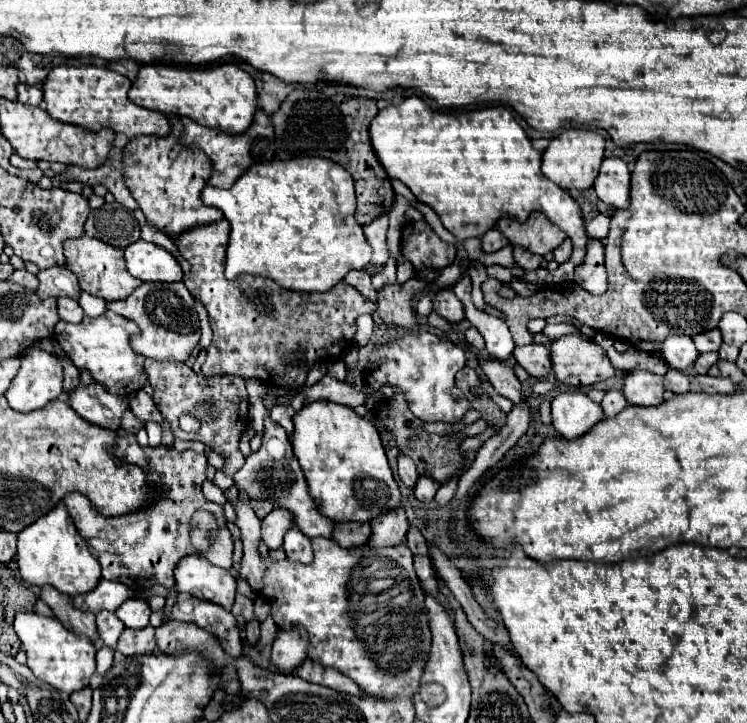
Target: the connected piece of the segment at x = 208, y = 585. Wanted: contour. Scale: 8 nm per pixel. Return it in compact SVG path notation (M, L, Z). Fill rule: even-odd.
M190 554L178 562L174 574L178 580L178 592L214 602L224 610L232 608L236 596L236 578L228 570L210 564L204 560L204 556Z

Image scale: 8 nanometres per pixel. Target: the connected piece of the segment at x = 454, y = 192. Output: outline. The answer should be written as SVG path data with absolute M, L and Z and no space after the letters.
M408 96L398 106L386 106L376 114L376 118L370 124L370 140L388 176L404 182L412 190L418 202L428 204L440 216L446 230L464 228L468 224L492 228L500 218L506 218L506 216L518 222L526 222L530 212L534 210L548 214L548 220L556 224L560 230L564 230L572 240L570 266L558 266L558 270L552 274L554 282L556 284L572 282L574 268L584 262L586 244L588 244L582 210L566 190L562 190L558 184L554 184L542 174L540 170L542 154L532 148L529 137L522 130L522 126L514 120L508 108L494 106L494 108L482 108L482 110L470 110L468 114L466 112L446 114L446 112L432 110L418 96Z

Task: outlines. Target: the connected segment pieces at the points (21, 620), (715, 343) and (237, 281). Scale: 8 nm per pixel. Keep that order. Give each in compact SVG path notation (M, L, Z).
M20 612L14 618L14 630L22 642L22 648L28 656L28 668L34 672L36 678L54 686L62 692L76 692L82 690L90 676L96 672L96 648L90 638L78 636L64 628L56 618L40 616L36 612Z
M718 328L706 330L706 332L694 336L694 344L696 344L698 352L714 352L714 350L718 350L720 344L722 344L722 334L720 334Z
M222 218L214 224L184 230L184 234L174 238L178 252L192 266L182 282L206 308L214 332L212 344L206 348L202 374L236 374L258 378L278 388L302 388L314 362L324 358L336 360L354 344L356 318L372 314L376 304L346 282L338 282L324 294L308 294L286 290L262 276L242 274L228 280L224 276L228 236L230 224Z

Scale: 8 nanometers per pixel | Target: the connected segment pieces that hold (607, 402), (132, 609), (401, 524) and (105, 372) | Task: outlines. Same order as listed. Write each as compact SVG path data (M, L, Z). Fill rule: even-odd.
M608 390L604 400L600 402L600 406L606 416L616 416L618 412L622 412L628 406L628 402L620 390Z
M130 598L126 600L118 610L116 610L116 616L124 622L126 628L134 628L134 630L140 630L140 628L146 628L148 626L148 618L150 618L150 606L146 600L142 598Z
M402 506L376 516L376 520L370 520L370 524L374 532L368 542L370 546L396 546L406 538L408 532L408 520Z
M106 310L98 318L84 316L80 324L68 324L60 320L54 330L54 338L70 356L74 366L80 370L88 370L96 382L106 386L108 392L116 396L128 396L132 392L138 392L146 384L146 358L130 348L130 338L136 334L140 334L140 328L134 322L124 320L122 316L116 316L110 310Z

